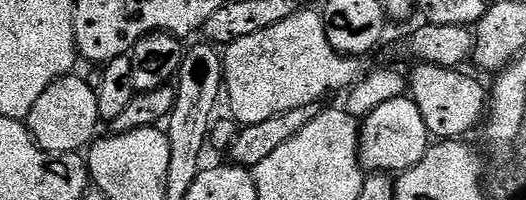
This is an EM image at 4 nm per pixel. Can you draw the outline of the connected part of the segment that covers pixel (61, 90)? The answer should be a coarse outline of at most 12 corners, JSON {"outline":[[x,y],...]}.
{"outline":[[55,80],[26,117],[45,152],[87,149],[101,127],[96,89]]}

